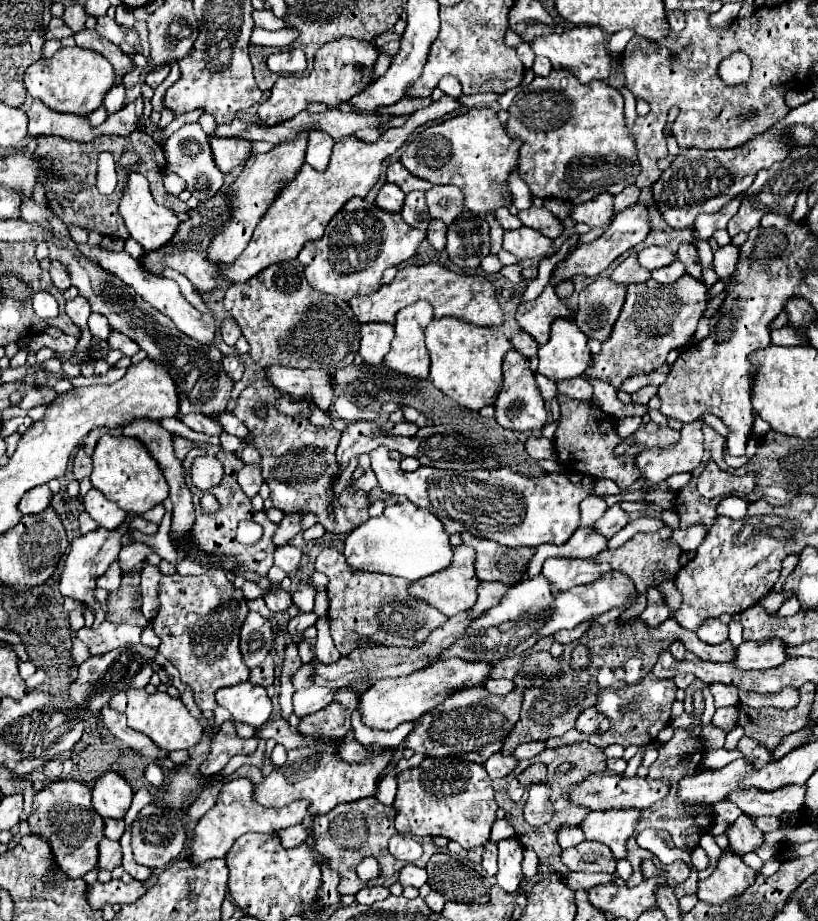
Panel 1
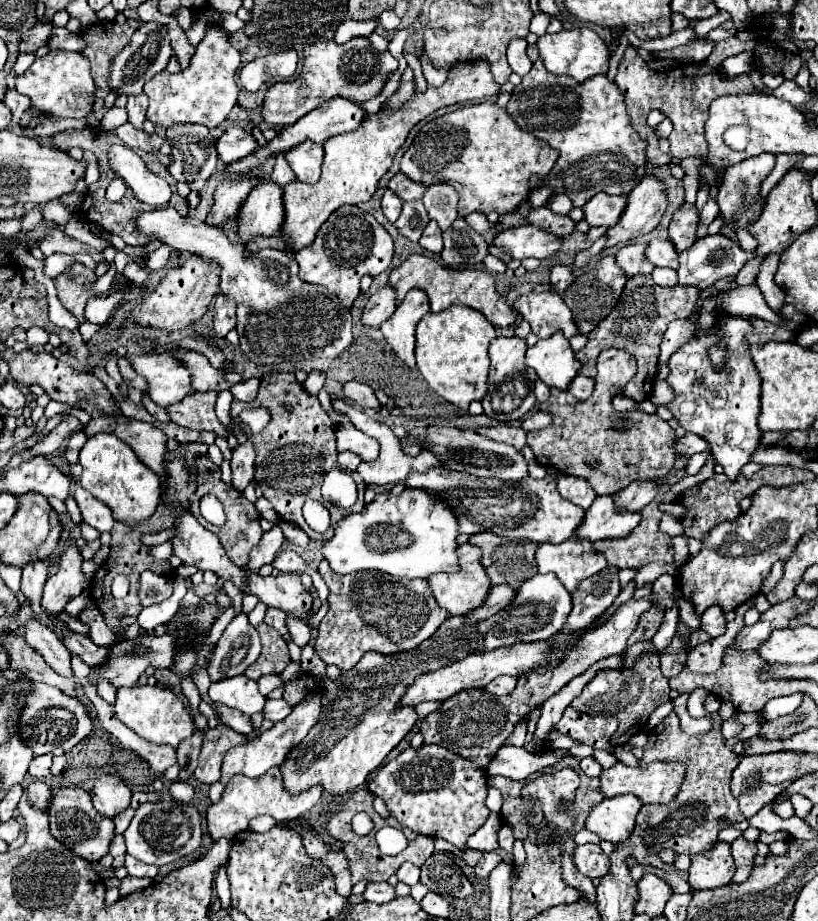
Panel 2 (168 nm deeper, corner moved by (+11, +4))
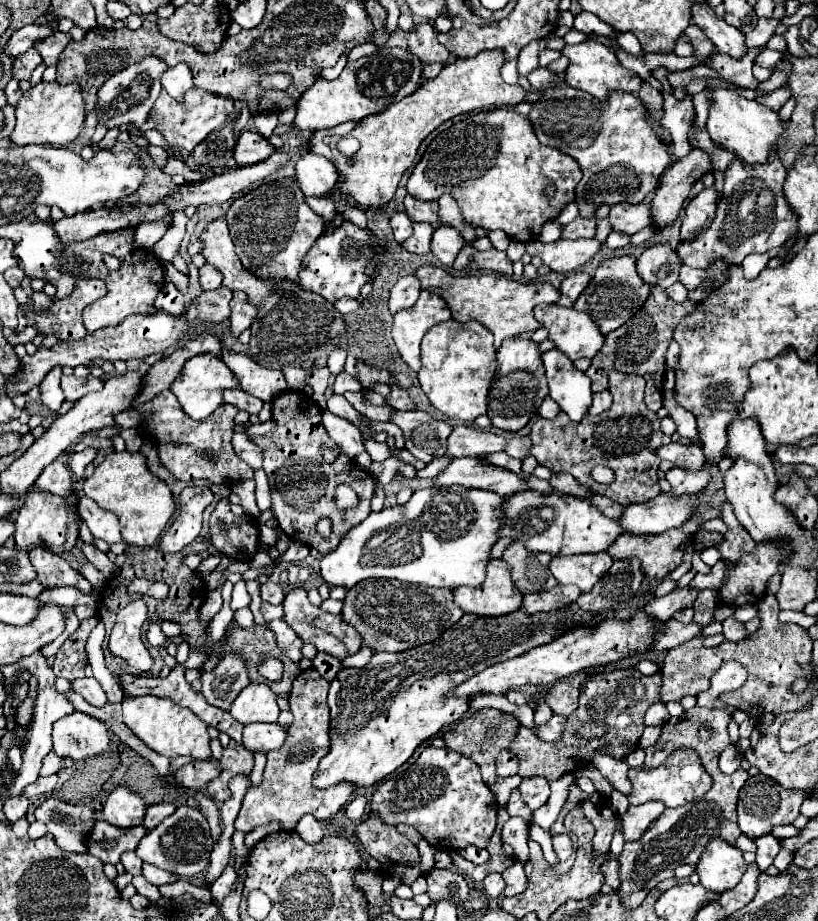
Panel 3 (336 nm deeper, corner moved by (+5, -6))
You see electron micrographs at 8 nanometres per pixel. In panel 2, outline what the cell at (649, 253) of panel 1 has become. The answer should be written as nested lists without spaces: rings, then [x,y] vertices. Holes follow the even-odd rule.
[[[653,239],[647,245],[647,257],[651,259],[651,263],[655,263],[655,267],[669,267],[669,269],[679,267],[679,261],[677,261],[679,255],[671,239]]]

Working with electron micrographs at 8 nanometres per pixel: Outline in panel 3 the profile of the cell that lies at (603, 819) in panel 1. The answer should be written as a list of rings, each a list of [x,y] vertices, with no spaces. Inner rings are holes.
[[[647,801],[637,807],[629,807],[621,817],[621,833],[625,841],[637,841],[647,831],[651,821],[655,821],[665,811],[665,805],[659,801]]]

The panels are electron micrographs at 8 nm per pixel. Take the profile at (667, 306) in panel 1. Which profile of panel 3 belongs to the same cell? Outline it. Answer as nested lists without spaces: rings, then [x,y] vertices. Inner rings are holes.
[[[653,287],[645,305],[637,311],[637,315],[631,317],[619,329],[605,335],[605,345],[601,347],[601,353],[597,353],[597,357],[593,357],[593,363],[587,369],[587,375],[593,381],[591,389],[595,393],[607,389],[607,373],[611,369],[617,369],[623,373],[635,373],[635,375],[645,377],[645,381],[647,381],[647,391],[645,391],[647,407],[651,411],[657,411],[663,405],[661,393],[663,393],[663,375],[667,371],[667,365],[665,365],[667,347],[673,341],[675,327],[681,323],[683,317],[693,313],[693,309],[695,309],[693,301],[687,299],[683,303],[675,303],[667,297],[667,293],[661,287]]]

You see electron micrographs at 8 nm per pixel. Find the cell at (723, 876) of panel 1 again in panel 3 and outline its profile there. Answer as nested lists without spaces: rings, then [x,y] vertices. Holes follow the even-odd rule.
[[[723,839],[709,841],[697,863],[701,885],[713,893],[733,889],[741,881],[745,869],[747,863],[743,861],[743,853]]]

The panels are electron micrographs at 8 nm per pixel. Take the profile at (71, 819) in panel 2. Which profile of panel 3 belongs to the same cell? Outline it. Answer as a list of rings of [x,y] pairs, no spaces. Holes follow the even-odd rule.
[[[95,821],[93,833],[89,833],[89,837],[85,837],[87,853],[101,859],[103,863],[117,865],[121,853],[133,851],[145,833],[147,831],[141,827],[117,829],[113,825],[109,825],[107,821]]]

